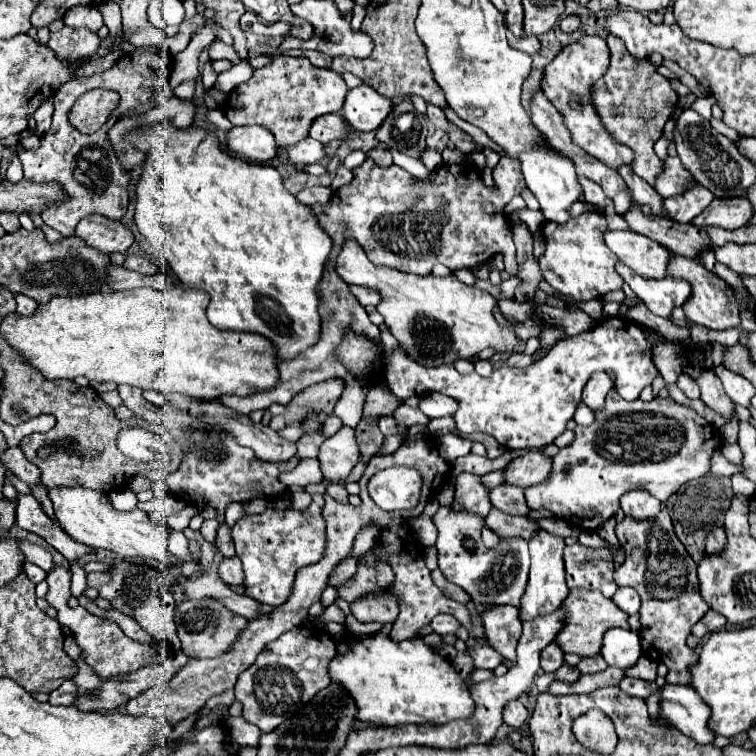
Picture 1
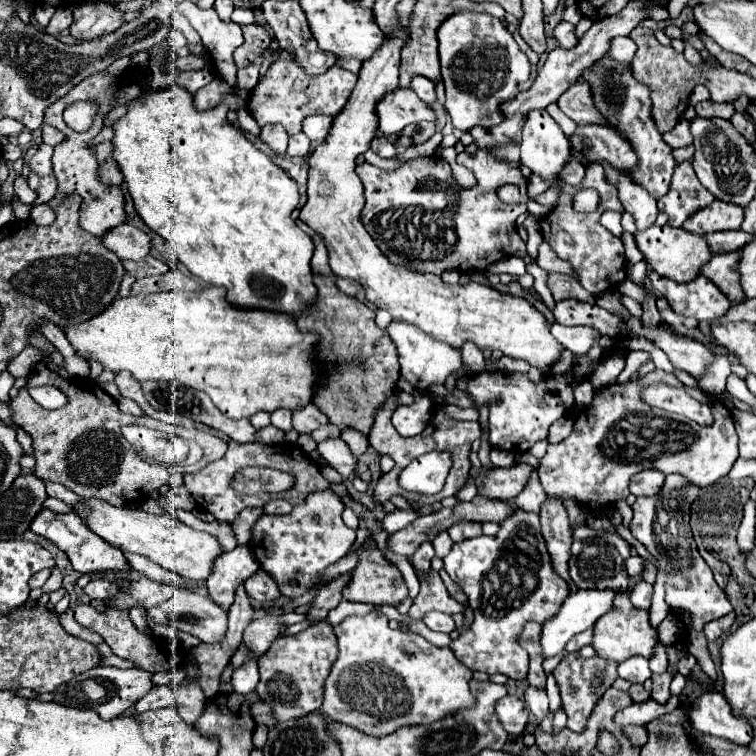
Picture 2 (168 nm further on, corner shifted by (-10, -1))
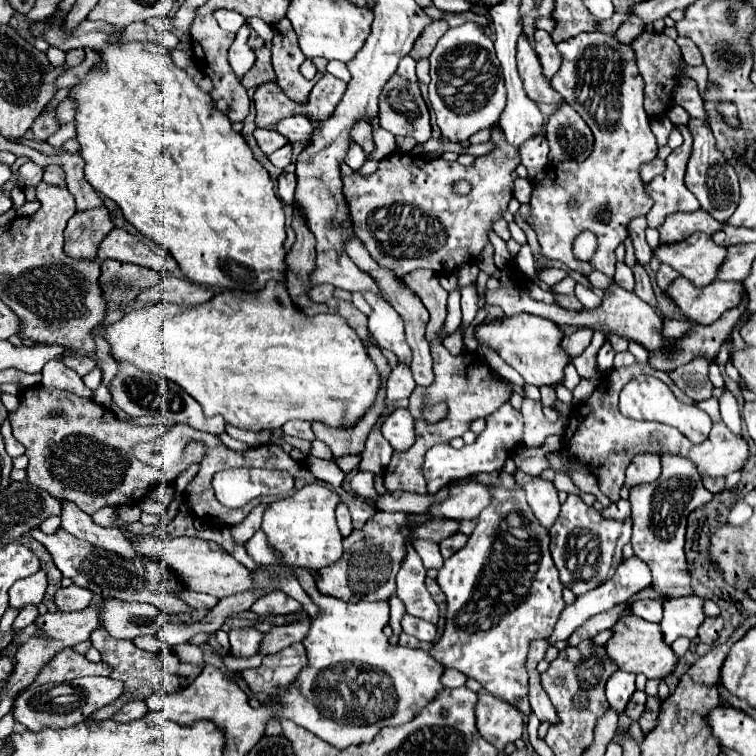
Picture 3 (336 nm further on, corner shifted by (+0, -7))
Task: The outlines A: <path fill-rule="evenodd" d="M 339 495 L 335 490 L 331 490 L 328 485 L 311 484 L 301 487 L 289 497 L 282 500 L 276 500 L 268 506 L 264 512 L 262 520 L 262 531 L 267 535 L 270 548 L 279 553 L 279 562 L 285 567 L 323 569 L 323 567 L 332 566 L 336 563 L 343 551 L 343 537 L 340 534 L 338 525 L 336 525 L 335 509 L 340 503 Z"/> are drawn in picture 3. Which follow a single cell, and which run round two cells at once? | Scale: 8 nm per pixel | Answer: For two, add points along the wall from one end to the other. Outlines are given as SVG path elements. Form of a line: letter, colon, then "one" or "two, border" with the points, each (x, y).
A: one

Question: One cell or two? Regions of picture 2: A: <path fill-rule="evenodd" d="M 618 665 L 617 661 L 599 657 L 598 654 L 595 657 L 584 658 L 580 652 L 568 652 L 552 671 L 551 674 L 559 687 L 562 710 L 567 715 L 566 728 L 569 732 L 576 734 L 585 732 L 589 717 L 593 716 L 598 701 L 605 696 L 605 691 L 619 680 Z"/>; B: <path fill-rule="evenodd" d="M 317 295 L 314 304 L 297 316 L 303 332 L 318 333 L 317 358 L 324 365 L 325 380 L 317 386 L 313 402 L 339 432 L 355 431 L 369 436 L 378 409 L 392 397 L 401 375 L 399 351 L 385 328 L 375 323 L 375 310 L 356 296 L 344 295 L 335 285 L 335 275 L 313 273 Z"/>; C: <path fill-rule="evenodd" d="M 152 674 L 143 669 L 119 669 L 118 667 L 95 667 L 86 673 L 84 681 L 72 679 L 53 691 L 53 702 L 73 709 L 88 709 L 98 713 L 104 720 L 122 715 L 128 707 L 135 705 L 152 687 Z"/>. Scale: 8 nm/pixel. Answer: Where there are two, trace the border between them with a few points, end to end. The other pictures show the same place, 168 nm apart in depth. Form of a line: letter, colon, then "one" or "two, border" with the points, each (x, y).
A: one
B: one
C: one

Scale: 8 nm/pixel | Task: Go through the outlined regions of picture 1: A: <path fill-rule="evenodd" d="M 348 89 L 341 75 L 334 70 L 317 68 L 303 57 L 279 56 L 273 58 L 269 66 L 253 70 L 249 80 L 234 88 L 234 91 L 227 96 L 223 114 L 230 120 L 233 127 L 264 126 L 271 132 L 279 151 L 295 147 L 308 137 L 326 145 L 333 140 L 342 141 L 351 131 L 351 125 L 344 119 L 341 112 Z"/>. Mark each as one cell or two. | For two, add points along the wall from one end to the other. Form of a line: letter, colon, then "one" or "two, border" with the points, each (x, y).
A: two, border (340, 112), (320, 115), (311, 124), (308, 132), (309, 136)

